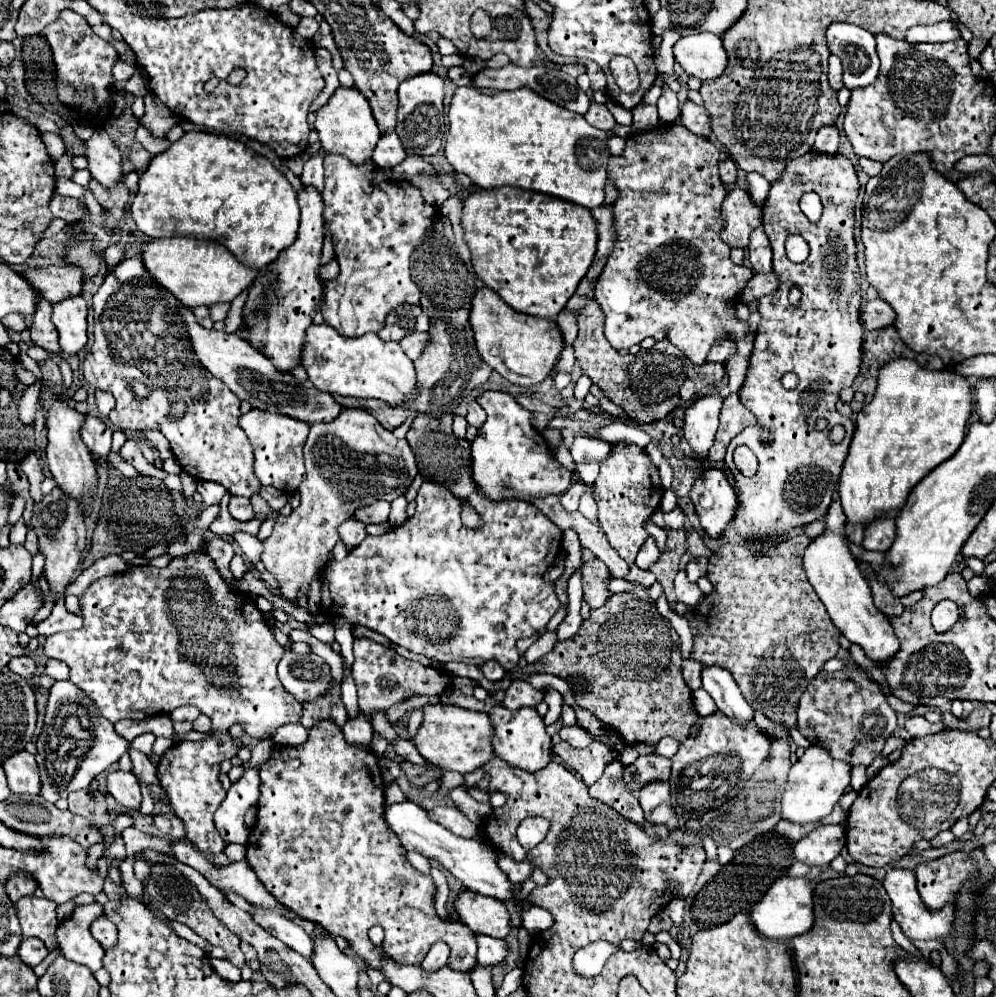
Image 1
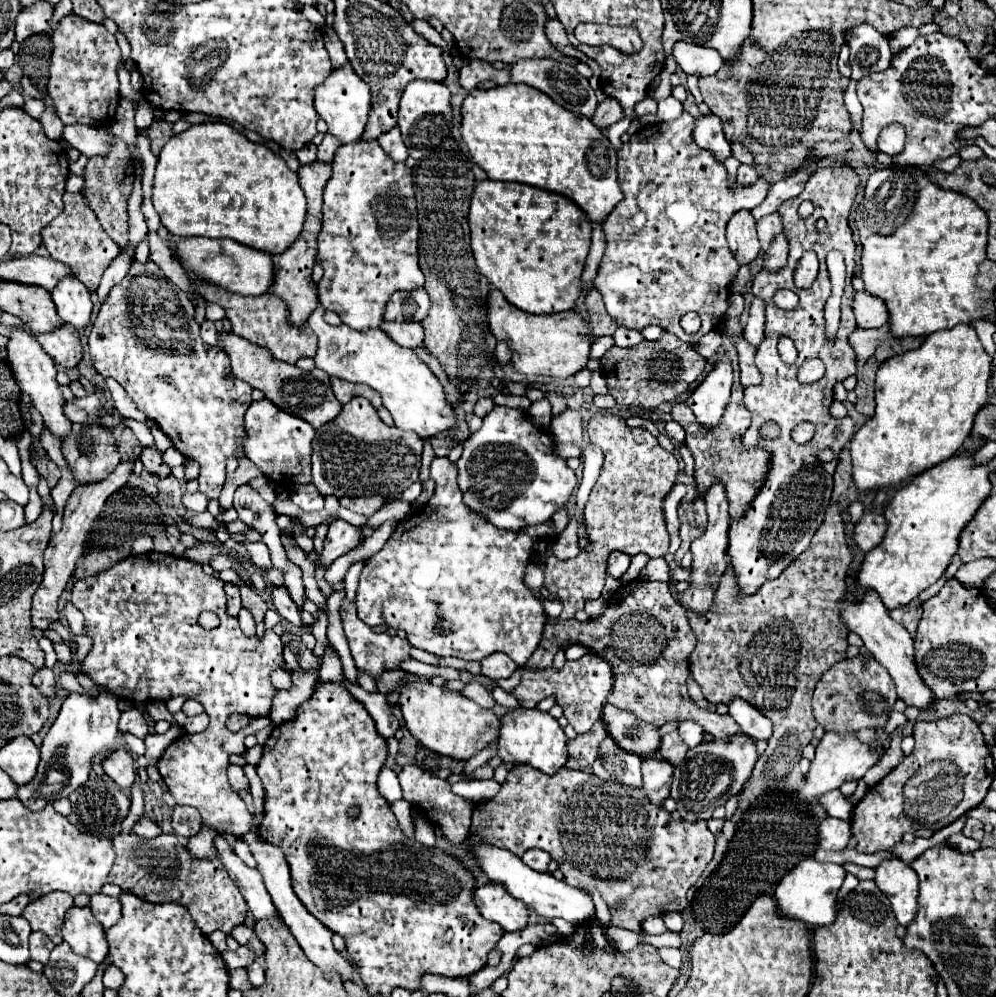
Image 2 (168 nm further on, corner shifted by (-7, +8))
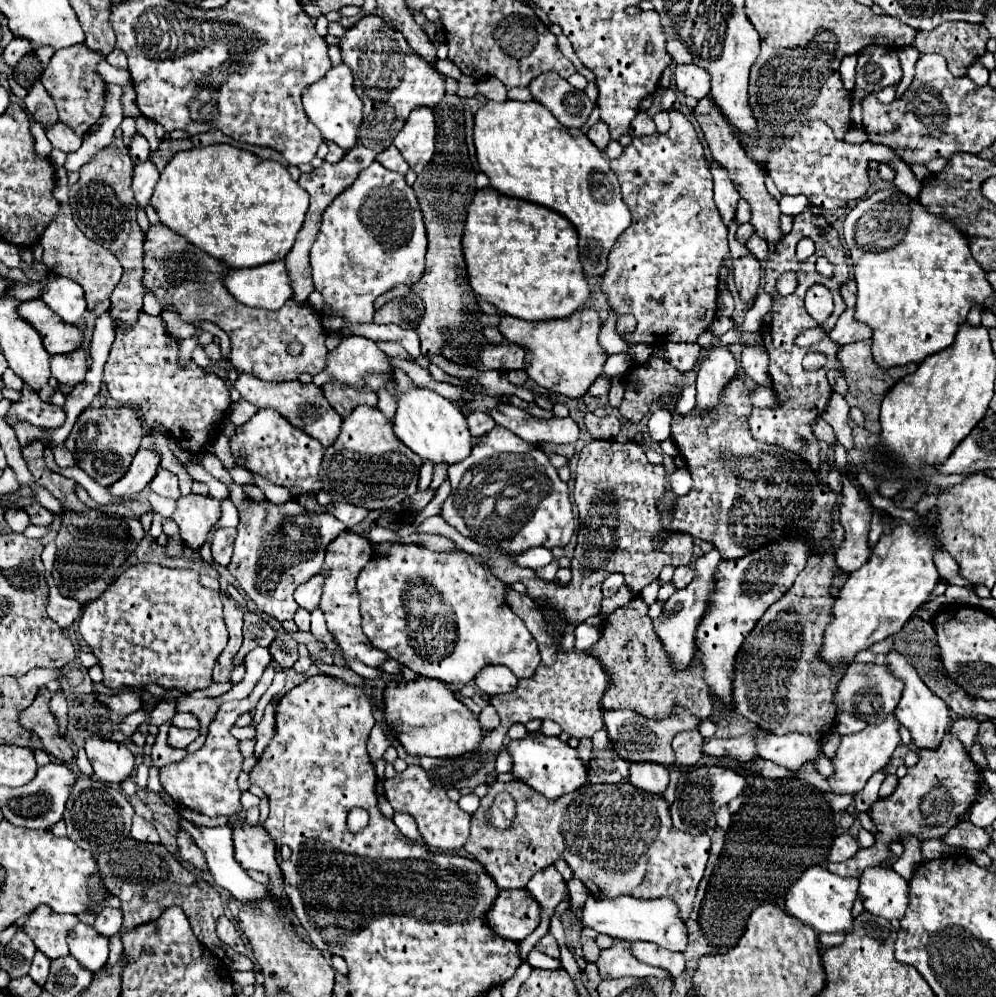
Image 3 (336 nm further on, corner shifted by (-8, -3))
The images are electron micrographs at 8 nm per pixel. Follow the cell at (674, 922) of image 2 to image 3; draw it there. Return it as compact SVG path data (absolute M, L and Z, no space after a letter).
M589 896L581 918L577 920L583 928L593 928L595 932L603 932L609 936L617 936L621 940L647 940L653 944L659 944L669 950L683 952L687 946L687 928L679 918L677 906L667 900L639 900L631 896L619 896L619 898L593 898Z

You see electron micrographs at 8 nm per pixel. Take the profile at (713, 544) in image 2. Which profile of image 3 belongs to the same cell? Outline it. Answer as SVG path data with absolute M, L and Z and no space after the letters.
M713 548L711 552L699 556L695 560L695 578L689 582L689 586L685 586L683 590L677 590L663 608L663 614L659 618L655 618L655 630L659 634L659 640L665 642L663 646L667 646L667 652L671 652L671 662L677 664L677 668L683 668L689 664L689 660L693 660L695 652L697 652L697 642L695 642L695 634L699 628L699 622L703 620L707 608L709 608L709 598L715 592L715 572L717 572L717 564L721 562L721 554L717 548Z

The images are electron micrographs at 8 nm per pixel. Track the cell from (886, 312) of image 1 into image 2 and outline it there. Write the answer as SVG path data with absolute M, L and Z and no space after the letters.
M856 291L852 311L856 317L856 325L860 329L878 329L888 323L888 311L884 301L866 295L864 291Z

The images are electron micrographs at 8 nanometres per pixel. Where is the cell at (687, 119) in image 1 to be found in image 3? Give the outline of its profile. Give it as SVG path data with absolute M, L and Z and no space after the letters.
M713 160L711 170L713 170L713 180L715 180L715 204L719 206L719 212L723 214L723 220L729 224L735 216L739 190L733 184L733 180L729 178L729 172L719 162Z

